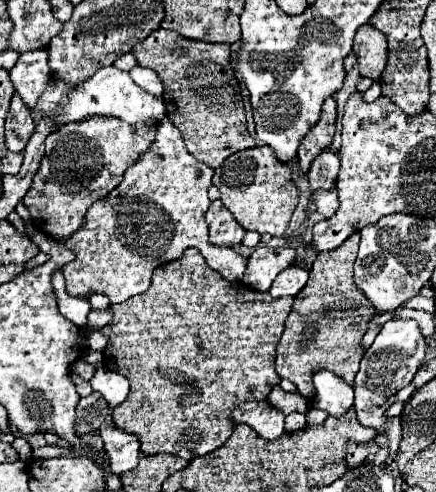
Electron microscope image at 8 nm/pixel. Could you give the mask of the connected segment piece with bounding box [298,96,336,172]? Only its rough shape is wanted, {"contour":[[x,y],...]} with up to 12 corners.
{"contour":[[336,100],[322,104],[320,120],[298,148],[298,164],[308,172],[314,156],[332,144]]}

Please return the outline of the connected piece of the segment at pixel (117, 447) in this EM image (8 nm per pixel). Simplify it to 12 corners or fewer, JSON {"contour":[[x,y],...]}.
{"contour":[[112,422],[100,428],[110,470],[134,470],[140,460],[136,436]]}

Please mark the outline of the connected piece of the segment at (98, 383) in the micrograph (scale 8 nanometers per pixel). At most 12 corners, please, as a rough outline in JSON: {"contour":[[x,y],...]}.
{"contour":[[108,368],[90,380],[110,408],[128,396],[128,380]]}

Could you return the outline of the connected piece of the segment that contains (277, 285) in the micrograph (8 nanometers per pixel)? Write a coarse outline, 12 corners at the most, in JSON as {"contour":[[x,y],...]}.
{"contour":[[292,264],[280,272],[269,293],[296,296],[308,281],[308,270]]}

